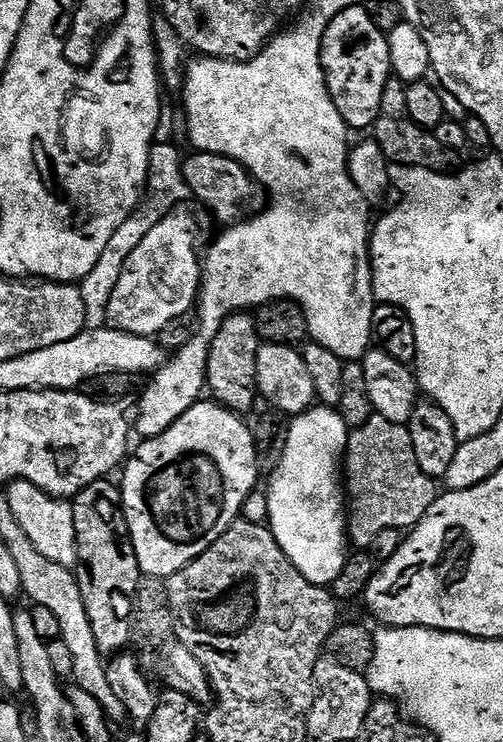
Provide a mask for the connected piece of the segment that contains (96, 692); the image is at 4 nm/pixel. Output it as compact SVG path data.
M39 562L32 568L36 576L28 576L24 580L24 586L33 596L37 605L48 607L57 616L60 623L59 631L66 642L66 646L72 655L72 676L77 680L79 691L88 692L95 696L101 704L111 706L118 700L114 691L113 681L110 679L109 669L104 666L104 660L100 657L101 645L96 639L96 630L92 626L92 617L88 615L86 592L80 589L76 581L76 572L70 568L63 568L60 564L51 562Z

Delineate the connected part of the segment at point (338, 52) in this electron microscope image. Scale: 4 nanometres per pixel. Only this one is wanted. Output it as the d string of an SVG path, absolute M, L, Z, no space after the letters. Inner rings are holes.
M367 7L347 8L329 22L324 35L322 63L330 94L349 129L368 128L375 120L381 119L382 94L394 69L388 37L373 22L372 13Z

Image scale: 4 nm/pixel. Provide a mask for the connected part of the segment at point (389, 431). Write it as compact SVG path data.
M372 414L348 437L346 492L350 497L351 543L357 549L368 550L375 545L382 530L415 528L437 498L436 484L437 481L420 465L411 427Z

